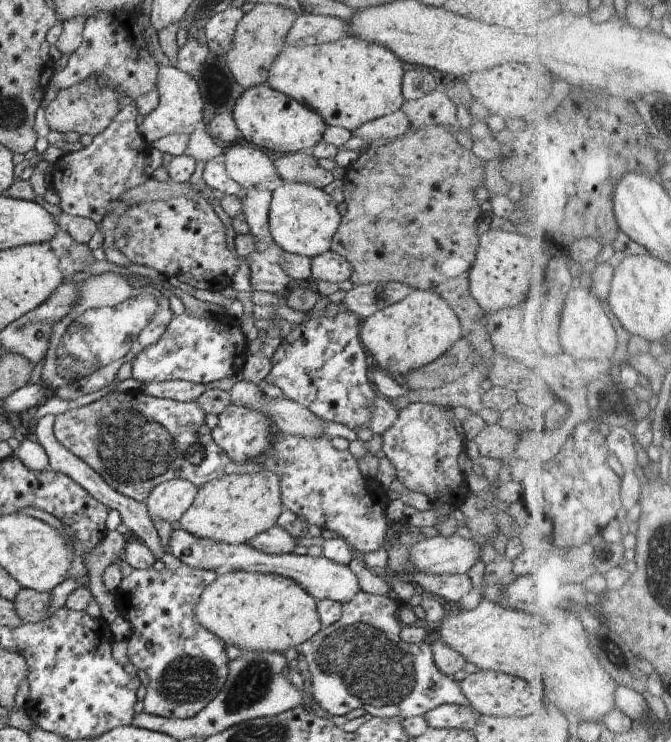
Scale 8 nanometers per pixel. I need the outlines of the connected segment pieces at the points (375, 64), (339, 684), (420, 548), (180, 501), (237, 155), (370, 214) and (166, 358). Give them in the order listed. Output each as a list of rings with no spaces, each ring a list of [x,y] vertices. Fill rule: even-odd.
[[[344,37],[336,42],[321,45],[286,46],[274,58],[265,82],[284,96],[305,103],[317,112],[327,126],[340,126],[352,131],[365,122],[399,111],[405,98],[403,95],[404,62],[385,46]]]
[[[360,589],[352,599],[342,603],[343,613],[336,622],[323,626],[297,648],[306,658],[312,675],[314,705],[343,721],[360,713],[372,717],[413,718],[444,703],[471,706],[462,694],[460,682],[453,675],[440,672],[434,664],[429,639],[414,644],[399,637],[403,628],[397,616],[400,605],[392,594],[372,594]]]
[[[456,534],[424,538],[408,550],[408,560],[416,572],[436,576],[468,573],[480,556],[482,544]]]
[[[182,478],[160,482],[145,500],[150,518],[176,522],[192,506],[197,490],[196,484]]]
[[[245,141],[233,143],[225,153],[225,168],[228,174],[246,190],[276,190],[283,184],[272,158],[260,147]]]
[[[434,124],[430,126],[410,127],[410,133],[403,138],[396,136],[392,138],[394,141],[390,141],[384,145],[369,147],[366,151],[362,152],[359,159],[354,163],[349,164],[344,175],[345,182],[345,202],[346,213],[341,217],[340,226],[335,232],[331,250],[340,253],[346,258],[354,267],[352,276],[349,280],[356,285],[365,285],[371,282],[379,282],[382,280],[398,281],[402,284],[408,284],[414,289],[420,289],[423,291],[431,291],[436,293],[439,297],[442,297],[454,312],[458,314],[460,318],[460,324],[462,324],[462,330],[464,330],[463,338],[470,338],[471,329],[483,330],[485,329],[485,323],[479,323],[477,319],[482,317],[482,312],[479,310],[479,305],[470,296],[468,277],[470,269],[475,261],[475,254],[478,250],[479,235],[476,233],[476,227],[478,220],[482,216],[480,210],[481,202],[476,199],[475,192],[478,188],[484,187],[484,166],[485,163],[480,160],[471,150],[462,148],[456,140],[456,134],[451,130],[450,125],[446,124]]]
[[[184,311],[174,315],[158,342],[148,346],[131,362],[132,378],[142,386],[152,381],[182,379],[206,384],[230,377],[242,369],[247,356],[248,340],[241,327],[224,319],[200,318]]]

